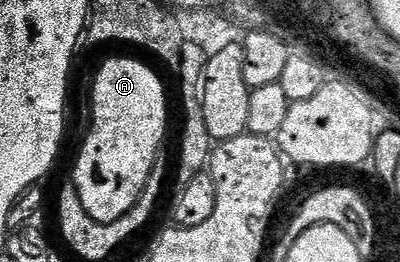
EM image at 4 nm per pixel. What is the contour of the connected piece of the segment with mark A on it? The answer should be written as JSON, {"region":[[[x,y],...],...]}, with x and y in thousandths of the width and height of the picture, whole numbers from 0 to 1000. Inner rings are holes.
{"region":[[[293,214],[245,267],[233,305],[233,477],[223,489],[223,523],[193,595],[193,630],[178,672],[178,695],[208,771],[208,802],[218,802],[228,832],[248,847],[288,847],[288,832],[308,832],[308,817],[338,786],[383,660],[383,622],[398,607],[400,580],[393,576],[413,534],[413,469],[420,458],[413,321],[358,233]]]}

